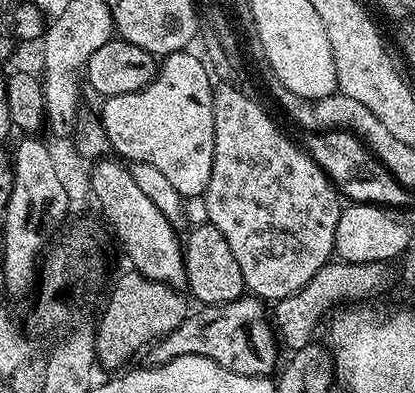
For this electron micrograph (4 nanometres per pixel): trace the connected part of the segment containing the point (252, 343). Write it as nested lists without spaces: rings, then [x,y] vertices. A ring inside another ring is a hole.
[[[244,295],[232,303],[195,308],[195,313],[193,310],[184,319],[184,323],[180,323],[180,327],[176,327],[145,350],[144,357],[147,357],[150,365],[163,365],[185,353],[200,355],[204,359],[220,363],[220,367],[228,371],[234,371],[234,367],[228,367],[230,361],[234,365],[236,359],[254,359],[256,365],[264,365],[256,367],[254,377],[260,377],[260,371],[273,374],[276,369],[274,356],[277,355],[279,346],[276,344],[275,327],[268,316],[268,309],[265,308],[267,306],[253,295]]]

